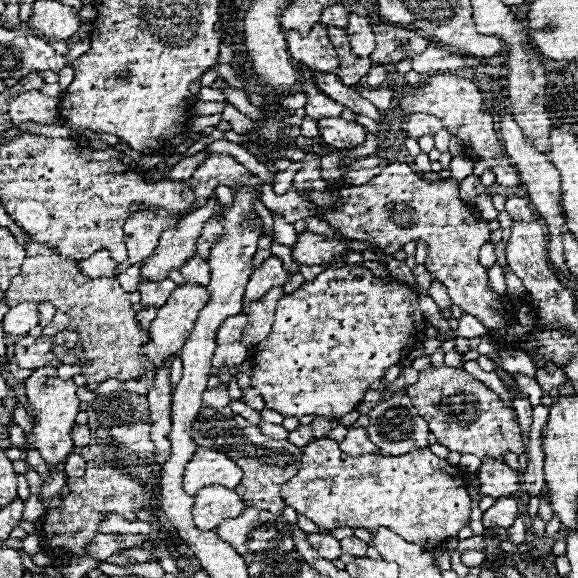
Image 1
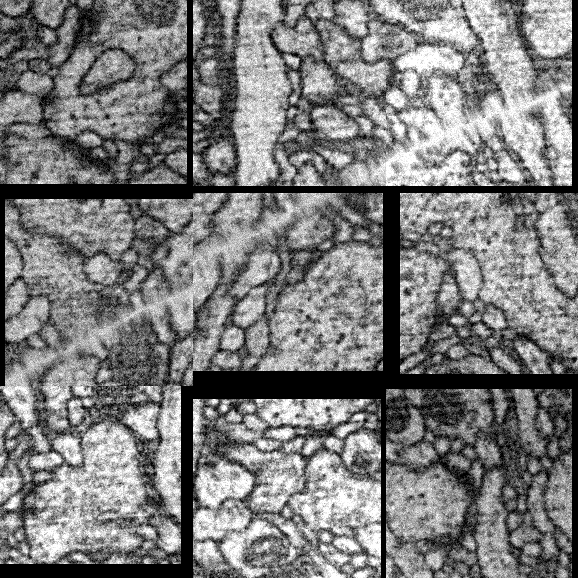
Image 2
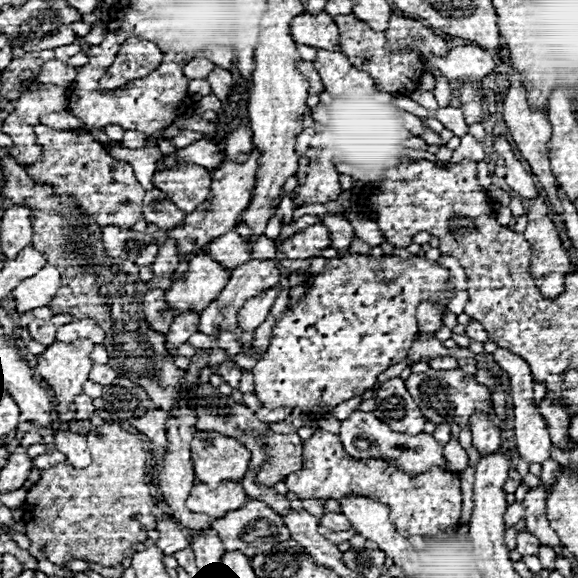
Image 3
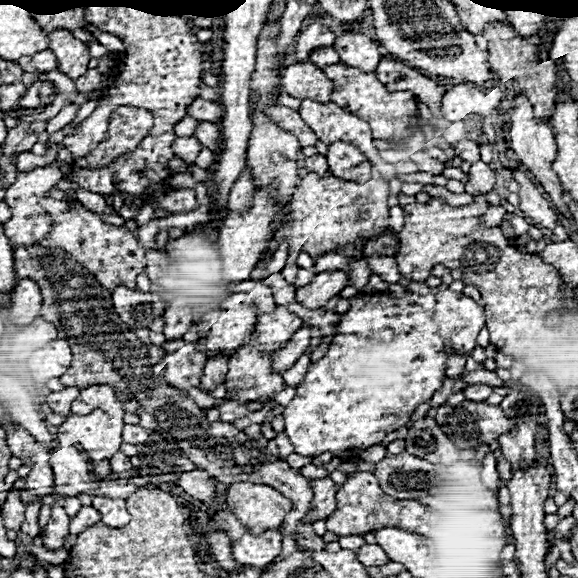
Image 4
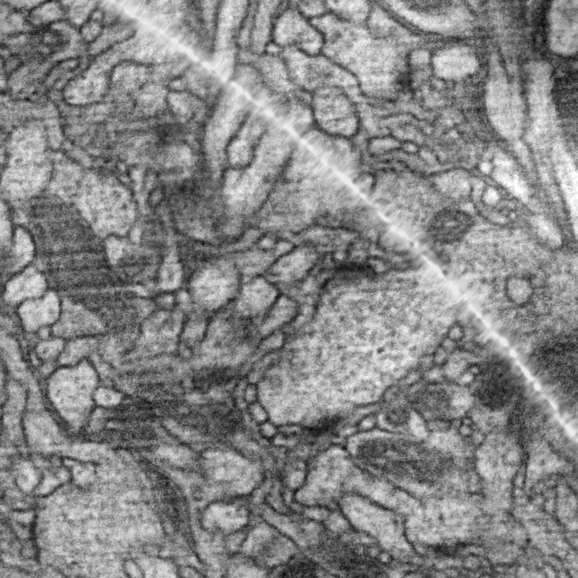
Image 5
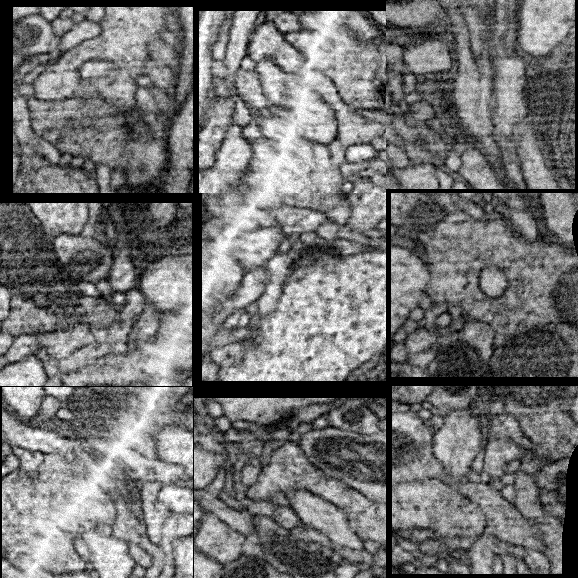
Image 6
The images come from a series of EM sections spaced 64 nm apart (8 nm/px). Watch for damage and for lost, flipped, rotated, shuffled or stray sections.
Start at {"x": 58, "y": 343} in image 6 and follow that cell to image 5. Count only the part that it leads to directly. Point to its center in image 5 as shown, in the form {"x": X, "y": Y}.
{"x": 113, "y": 349}

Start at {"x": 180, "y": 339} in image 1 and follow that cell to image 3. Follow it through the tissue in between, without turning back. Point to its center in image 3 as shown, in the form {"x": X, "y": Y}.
{"x": 204, "y": 281}

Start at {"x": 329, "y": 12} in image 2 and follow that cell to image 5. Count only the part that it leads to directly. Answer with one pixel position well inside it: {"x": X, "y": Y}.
{"x": 310, "y": 8}

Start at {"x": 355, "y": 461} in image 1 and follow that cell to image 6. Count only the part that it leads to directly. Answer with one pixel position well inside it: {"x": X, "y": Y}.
{"x": 432, "y": 506}

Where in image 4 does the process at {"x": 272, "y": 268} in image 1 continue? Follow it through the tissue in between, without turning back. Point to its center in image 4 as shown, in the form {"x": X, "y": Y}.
{"x": 250, "y": 378}

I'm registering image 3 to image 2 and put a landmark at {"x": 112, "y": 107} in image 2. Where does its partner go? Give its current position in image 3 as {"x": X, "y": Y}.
{"x": 136, "y": 98}

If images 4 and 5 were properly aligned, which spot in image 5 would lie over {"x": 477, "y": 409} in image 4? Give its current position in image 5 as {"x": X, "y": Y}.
{"x": 451, "y": 387}

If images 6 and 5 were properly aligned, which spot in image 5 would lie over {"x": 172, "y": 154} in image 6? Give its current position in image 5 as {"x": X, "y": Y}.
{"x": 205, "y": 156}

